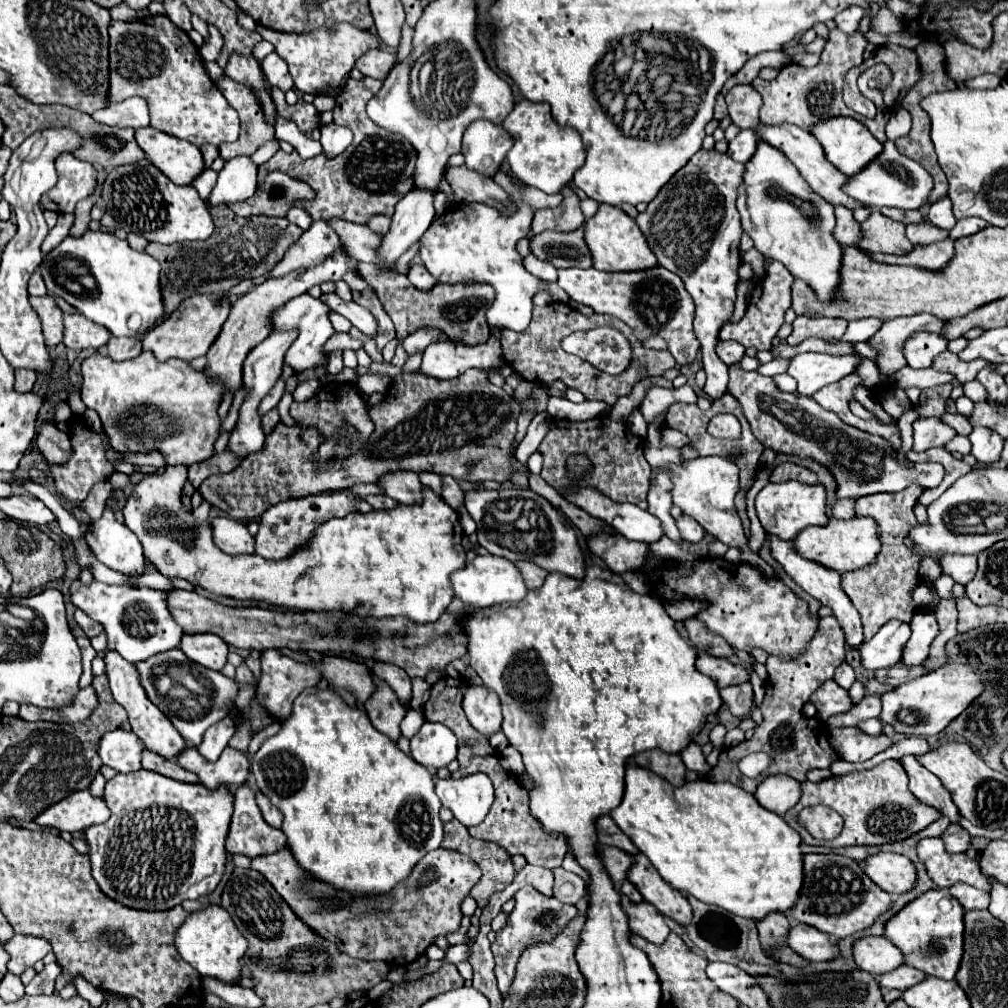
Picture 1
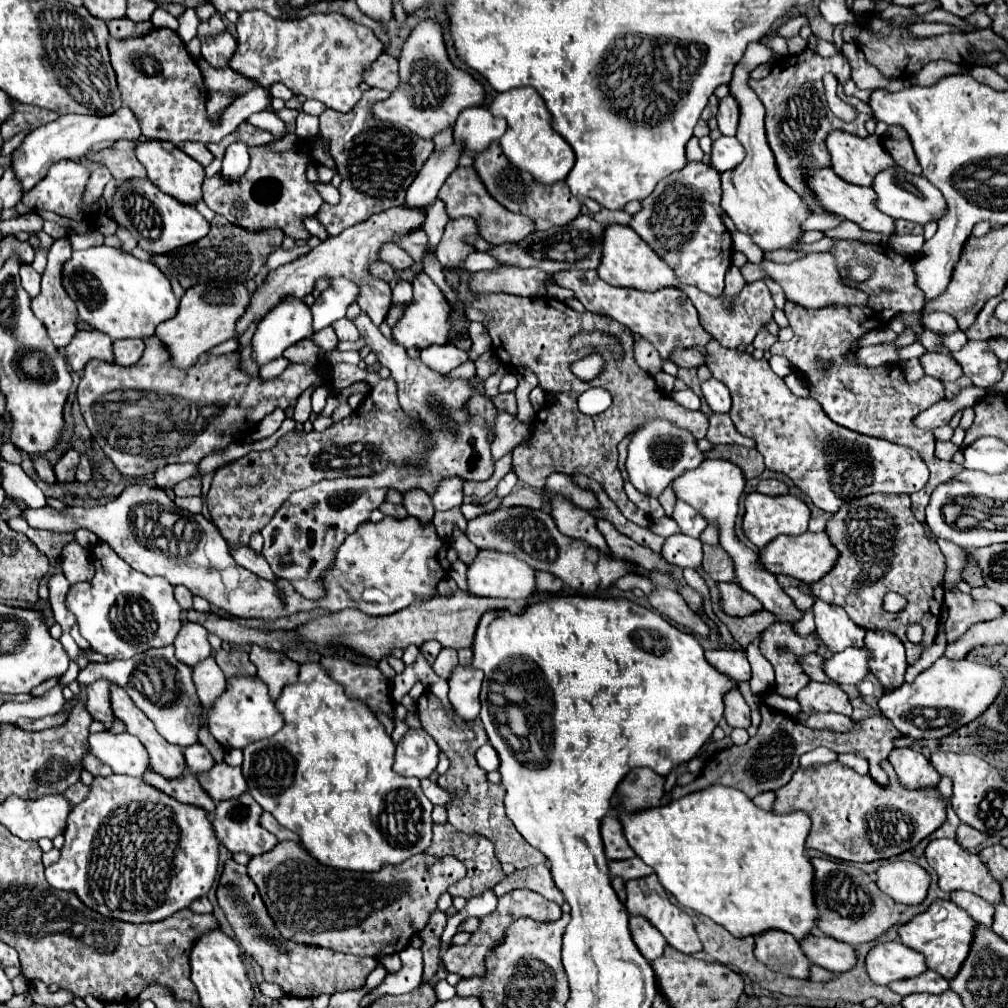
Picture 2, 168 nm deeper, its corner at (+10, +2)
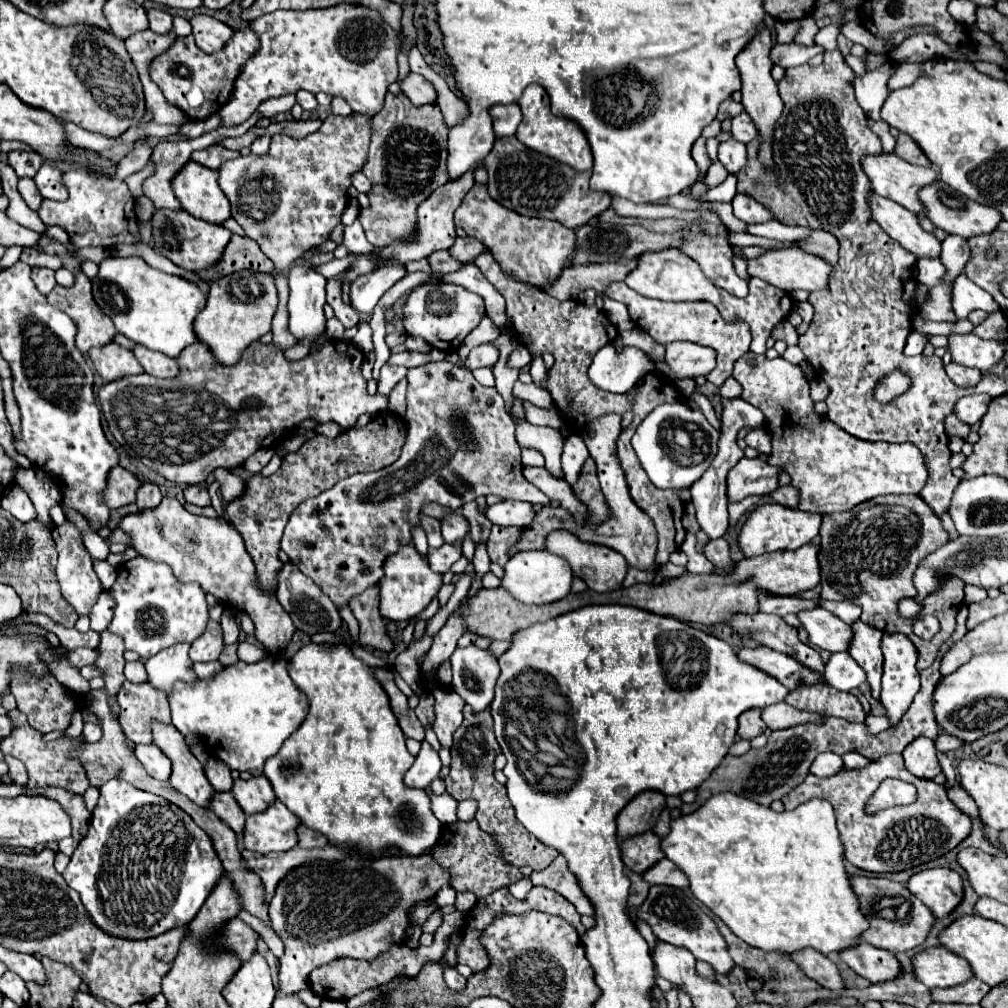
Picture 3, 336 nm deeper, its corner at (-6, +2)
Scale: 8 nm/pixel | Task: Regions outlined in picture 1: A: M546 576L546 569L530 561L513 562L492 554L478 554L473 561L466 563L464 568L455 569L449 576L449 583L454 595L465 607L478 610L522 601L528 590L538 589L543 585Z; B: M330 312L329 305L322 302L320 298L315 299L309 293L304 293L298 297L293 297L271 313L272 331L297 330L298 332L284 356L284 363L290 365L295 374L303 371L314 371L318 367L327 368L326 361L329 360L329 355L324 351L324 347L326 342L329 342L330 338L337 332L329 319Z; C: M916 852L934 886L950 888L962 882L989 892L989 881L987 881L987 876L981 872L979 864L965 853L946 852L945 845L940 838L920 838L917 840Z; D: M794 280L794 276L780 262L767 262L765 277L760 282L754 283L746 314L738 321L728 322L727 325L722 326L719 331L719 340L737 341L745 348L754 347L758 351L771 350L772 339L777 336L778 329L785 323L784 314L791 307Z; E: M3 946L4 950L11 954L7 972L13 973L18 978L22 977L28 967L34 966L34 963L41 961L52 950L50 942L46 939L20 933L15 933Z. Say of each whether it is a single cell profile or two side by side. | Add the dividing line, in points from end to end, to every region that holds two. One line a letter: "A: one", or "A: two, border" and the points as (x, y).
A: two, border (514, 562), (513, 564), (529, 589)
B: one
C: one
D: one
E: one

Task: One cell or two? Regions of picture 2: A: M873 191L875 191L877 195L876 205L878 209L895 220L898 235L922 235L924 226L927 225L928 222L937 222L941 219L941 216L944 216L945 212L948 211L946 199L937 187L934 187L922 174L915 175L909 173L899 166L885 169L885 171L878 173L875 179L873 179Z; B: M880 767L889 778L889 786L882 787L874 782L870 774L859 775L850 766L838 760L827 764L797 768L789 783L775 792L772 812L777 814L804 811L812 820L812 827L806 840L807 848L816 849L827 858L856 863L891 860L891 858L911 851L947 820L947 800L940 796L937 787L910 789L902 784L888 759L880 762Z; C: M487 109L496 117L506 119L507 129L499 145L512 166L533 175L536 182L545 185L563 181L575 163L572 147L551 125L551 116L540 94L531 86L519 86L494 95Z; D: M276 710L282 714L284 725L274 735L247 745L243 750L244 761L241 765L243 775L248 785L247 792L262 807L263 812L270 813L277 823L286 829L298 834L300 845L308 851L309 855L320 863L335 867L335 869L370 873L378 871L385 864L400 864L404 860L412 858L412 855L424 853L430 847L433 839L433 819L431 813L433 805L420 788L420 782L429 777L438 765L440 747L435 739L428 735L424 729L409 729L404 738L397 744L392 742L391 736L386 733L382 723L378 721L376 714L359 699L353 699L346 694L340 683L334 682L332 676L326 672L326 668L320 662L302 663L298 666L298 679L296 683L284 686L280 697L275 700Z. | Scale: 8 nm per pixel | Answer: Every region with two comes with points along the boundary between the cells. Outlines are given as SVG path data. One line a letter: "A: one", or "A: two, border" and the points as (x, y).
A: two, border (895, 220), (909, 220), (923, 226)
B: one
C: one
D: two, border (396, 744), (393, 769), (399, 774), (415, 776), (420, 780)

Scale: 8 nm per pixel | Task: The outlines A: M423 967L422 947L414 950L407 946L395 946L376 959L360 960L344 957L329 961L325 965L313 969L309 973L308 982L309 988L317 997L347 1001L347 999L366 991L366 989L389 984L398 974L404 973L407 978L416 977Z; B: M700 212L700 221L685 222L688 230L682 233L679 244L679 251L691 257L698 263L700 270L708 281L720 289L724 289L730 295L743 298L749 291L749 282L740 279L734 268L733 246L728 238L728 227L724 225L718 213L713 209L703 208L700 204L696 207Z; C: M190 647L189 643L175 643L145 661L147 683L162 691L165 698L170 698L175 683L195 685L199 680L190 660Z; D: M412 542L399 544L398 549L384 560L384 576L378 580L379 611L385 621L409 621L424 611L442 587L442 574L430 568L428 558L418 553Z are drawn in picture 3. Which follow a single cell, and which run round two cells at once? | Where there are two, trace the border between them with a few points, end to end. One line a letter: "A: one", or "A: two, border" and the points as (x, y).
A: one
B: one
C: one
D: one

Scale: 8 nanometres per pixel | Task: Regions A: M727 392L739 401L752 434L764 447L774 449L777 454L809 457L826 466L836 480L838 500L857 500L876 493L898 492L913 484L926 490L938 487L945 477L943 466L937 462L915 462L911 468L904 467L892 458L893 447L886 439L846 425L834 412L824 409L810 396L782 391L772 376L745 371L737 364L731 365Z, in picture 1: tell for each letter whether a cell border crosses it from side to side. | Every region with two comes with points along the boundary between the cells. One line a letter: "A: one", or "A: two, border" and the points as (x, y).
A: one

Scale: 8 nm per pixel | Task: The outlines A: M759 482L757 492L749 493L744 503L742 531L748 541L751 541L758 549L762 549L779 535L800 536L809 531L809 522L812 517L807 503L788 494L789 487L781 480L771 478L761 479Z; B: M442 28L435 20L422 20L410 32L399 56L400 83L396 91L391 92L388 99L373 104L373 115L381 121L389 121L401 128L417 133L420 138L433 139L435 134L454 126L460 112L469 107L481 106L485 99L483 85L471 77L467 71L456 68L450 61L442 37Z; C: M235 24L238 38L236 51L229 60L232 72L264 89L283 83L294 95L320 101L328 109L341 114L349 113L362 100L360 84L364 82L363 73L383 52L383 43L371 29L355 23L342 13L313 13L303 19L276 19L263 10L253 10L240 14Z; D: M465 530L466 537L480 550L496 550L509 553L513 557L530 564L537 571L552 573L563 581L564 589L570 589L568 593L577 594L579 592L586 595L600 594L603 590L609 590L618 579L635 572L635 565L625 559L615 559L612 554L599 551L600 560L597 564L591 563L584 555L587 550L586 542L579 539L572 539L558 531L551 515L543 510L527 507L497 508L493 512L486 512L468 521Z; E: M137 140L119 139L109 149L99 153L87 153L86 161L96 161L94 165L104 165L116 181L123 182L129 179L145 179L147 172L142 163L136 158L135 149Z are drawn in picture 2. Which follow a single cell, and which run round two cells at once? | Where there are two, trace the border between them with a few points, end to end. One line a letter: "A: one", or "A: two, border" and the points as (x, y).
A: two, border (756, 492), (771, 496), (787, 494)
B: one
C: one
D: one
E: one

